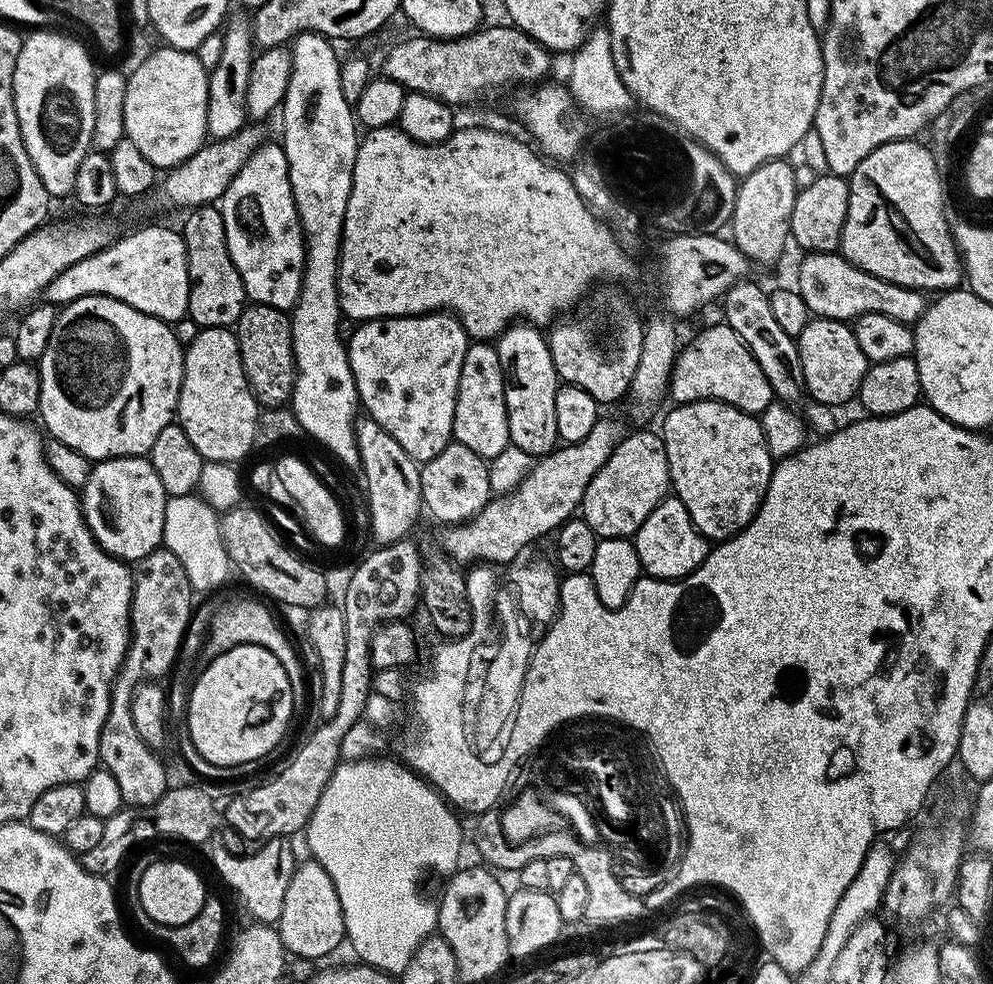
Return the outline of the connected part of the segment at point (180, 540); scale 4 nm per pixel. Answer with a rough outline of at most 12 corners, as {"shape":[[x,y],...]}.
{"shape":[[168,497],[163,547],[197,593],[227,582],[220,516]]}

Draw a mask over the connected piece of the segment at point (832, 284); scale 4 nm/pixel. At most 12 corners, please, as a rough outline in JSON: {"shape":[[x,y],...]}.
{"shape":[[810,252],[794,284],[813,317],[886,314],[912,326],[918,288],[836,252]]}

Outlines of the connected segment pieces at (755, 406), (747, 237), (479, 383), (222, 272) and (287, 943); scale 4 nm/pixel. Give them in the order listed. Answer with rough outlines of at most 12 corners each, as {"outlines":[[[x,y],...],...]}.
{"outlines":[[[723,322],[679,349],[676,404],[774,402],[754,354]],[[759,164],[736,190],[730,239],[753,261],[790,244],[793,165]],[[469,343],[452,435],[485,458],[510,447],[502,362]],[[219,207],[182,227],[188,315],[232,328],[246,306]],[[315,860],[297,863],[278,931],[320,962],[345,943],[342,902]]]}

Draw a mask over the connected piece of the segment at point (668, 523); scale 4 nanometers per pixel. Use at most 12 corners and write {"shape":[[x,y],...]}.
{"shape":[[675,494],[634,543],[643,575],[689,576],[710,551]]}

